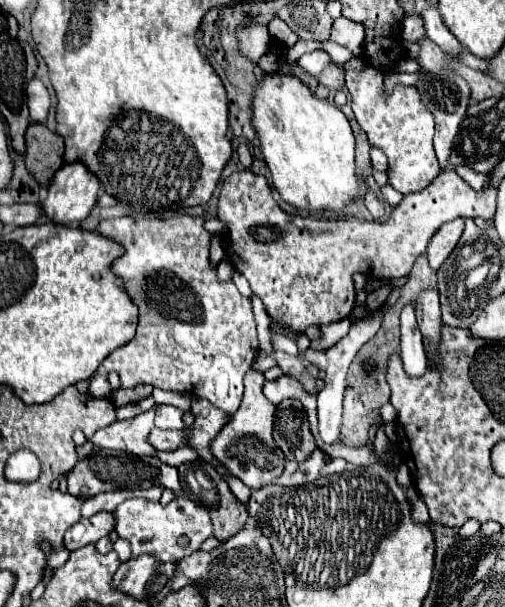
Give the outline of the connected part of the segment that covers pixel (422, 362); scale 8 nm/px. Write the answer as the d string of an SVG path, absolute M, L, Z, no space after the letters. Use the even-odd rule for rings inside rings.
M406 305L406 311L402 311L400 329L402 329L400 359L402 359L404 371L410 377L422 377L428 369L428 359L426 359L426 351L424 351L424 345L422 345L422 335L418 331L412 305Z

